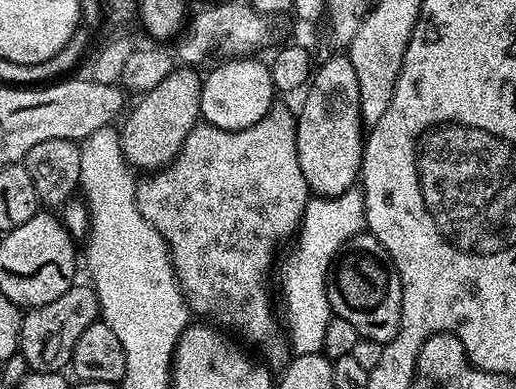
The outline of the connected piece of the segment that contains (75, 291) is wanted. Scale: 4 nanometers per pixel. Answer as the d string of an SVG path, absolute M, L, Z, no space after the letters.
M72 285L68 291L61 293L61 297L57 297L57 301L32 307L23 315L18 352L23 355L30 370L62 372L70 364L77 337L81 337L81 333L85 333L85 329L89 329L89 325L100 318L95 288L90 285L79 286Z

